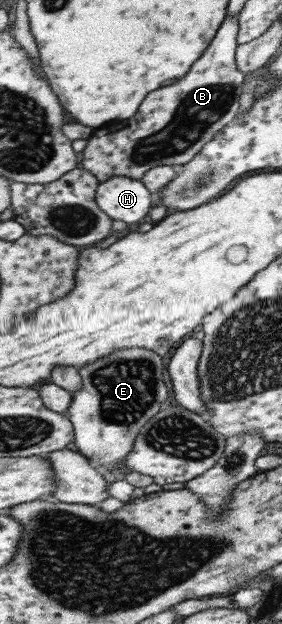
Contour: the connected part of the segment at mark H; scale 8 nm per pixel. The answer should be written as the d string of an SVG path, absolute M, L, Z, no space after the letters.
M116 176L101 183L96 202L113 218L127 224L141 223L152 210L152 192L140 179Z

